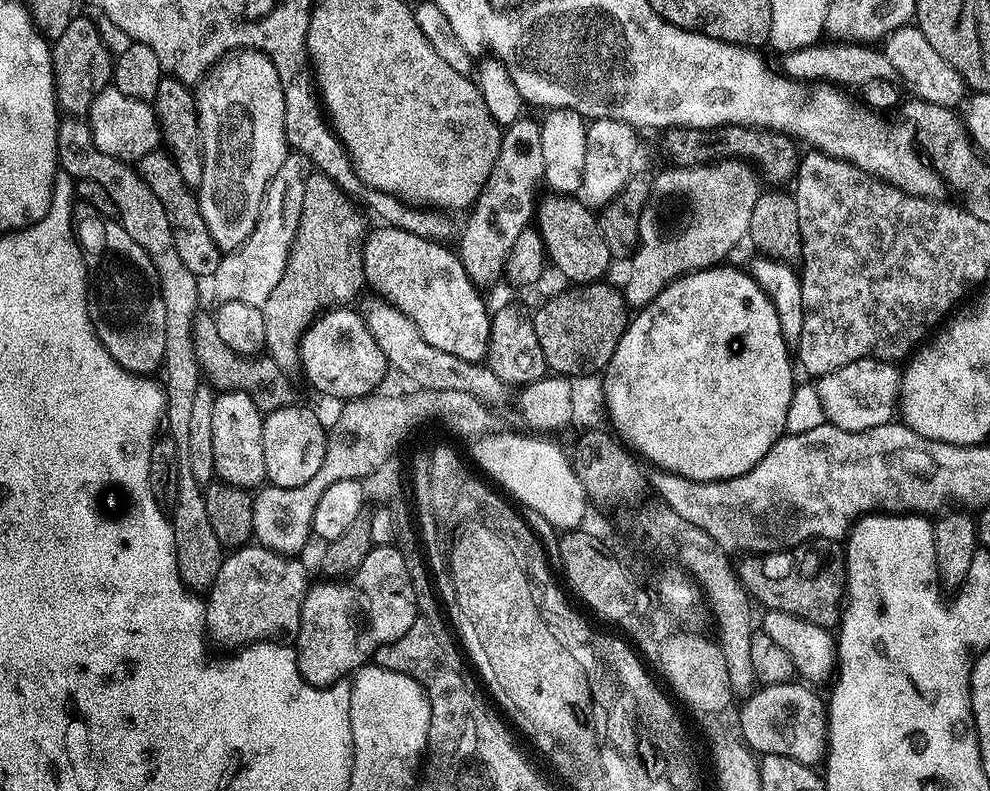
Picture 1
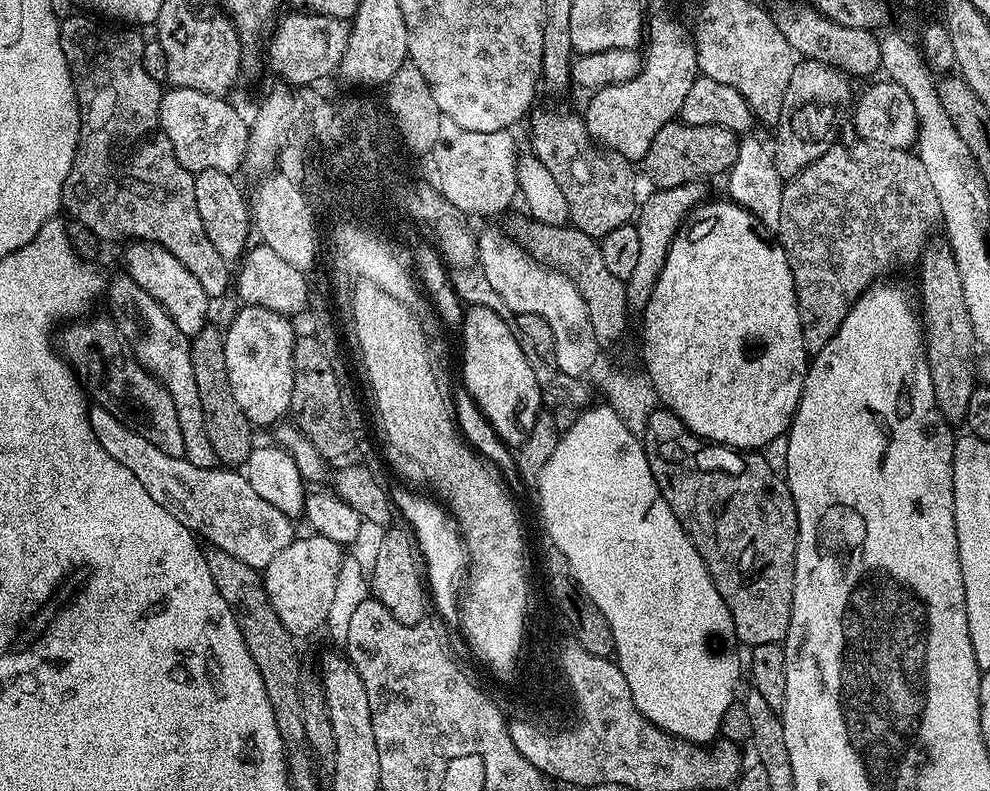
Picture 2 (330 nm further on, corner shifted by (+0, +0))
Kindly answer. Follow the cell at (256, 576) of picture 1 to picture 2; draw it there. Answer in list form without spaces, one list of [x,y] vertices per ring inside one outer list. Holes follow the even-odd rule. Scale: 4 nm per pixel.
[[[321,535],[295,538],[269,565],[262,569],[264,589],[274,606],[274,614],[282,618],[282,626],[293,638],[308,636],[327,625],[327,616],[339,586],[339,568],[346,557],[342,546]]]

